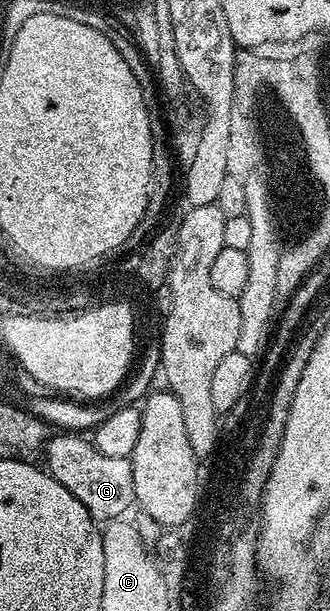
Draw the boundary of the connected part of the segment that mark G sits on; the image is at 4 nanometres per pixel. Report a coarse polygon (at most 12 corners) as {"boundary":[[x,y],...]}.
{"boundary":[[50,435],[44,467],[94,521],[134,507],[133,462]]}

